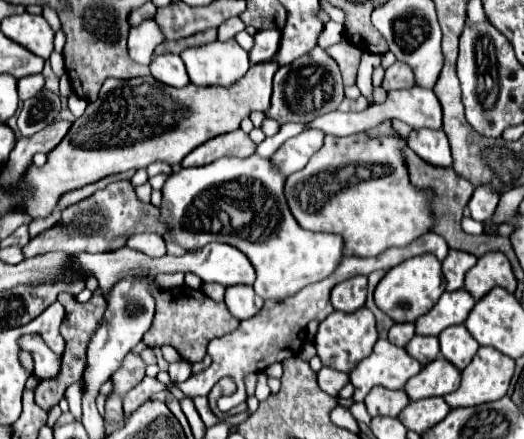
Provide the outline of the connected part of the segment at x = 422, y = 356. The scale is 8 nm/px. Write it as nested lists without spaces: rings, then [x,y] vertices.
[[[415,335],[407,345],[405,345],[407,353],[411,357],[415,357],[421,365],[427,365],[431,363],[433,359],[439,357],[439,339],[437,337],[421,337],[421,335]]]

